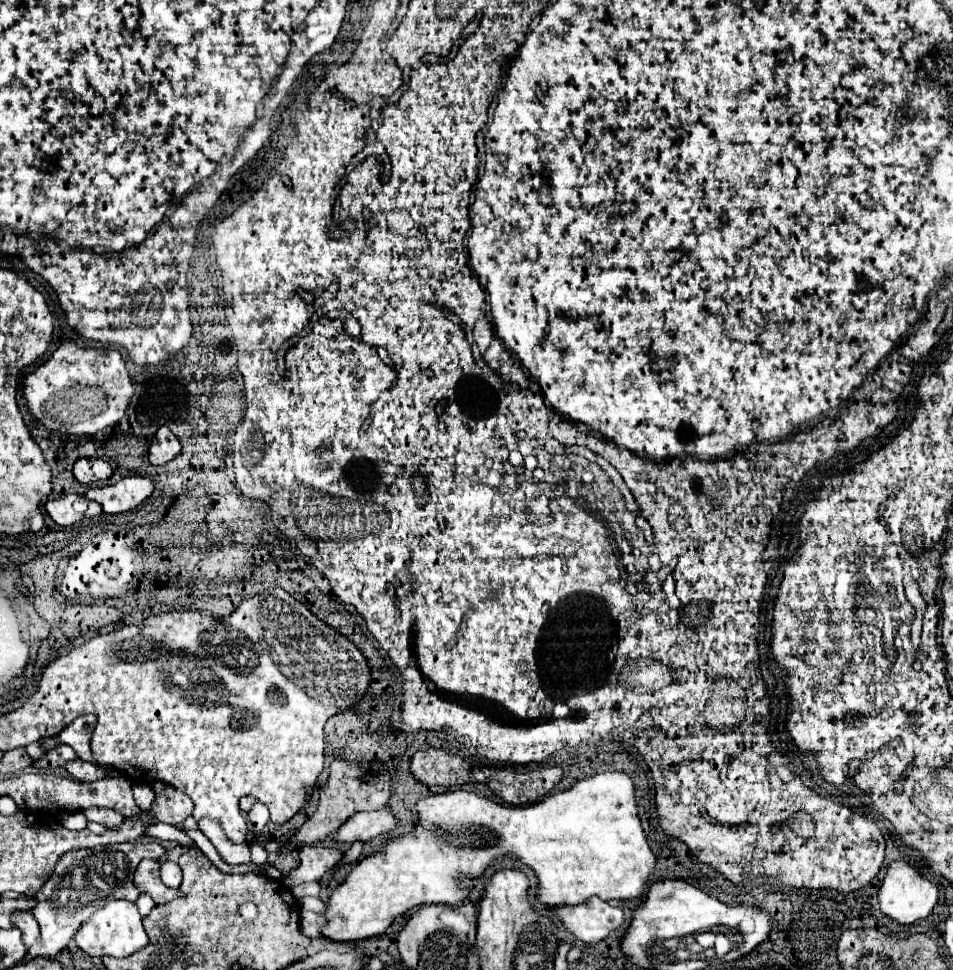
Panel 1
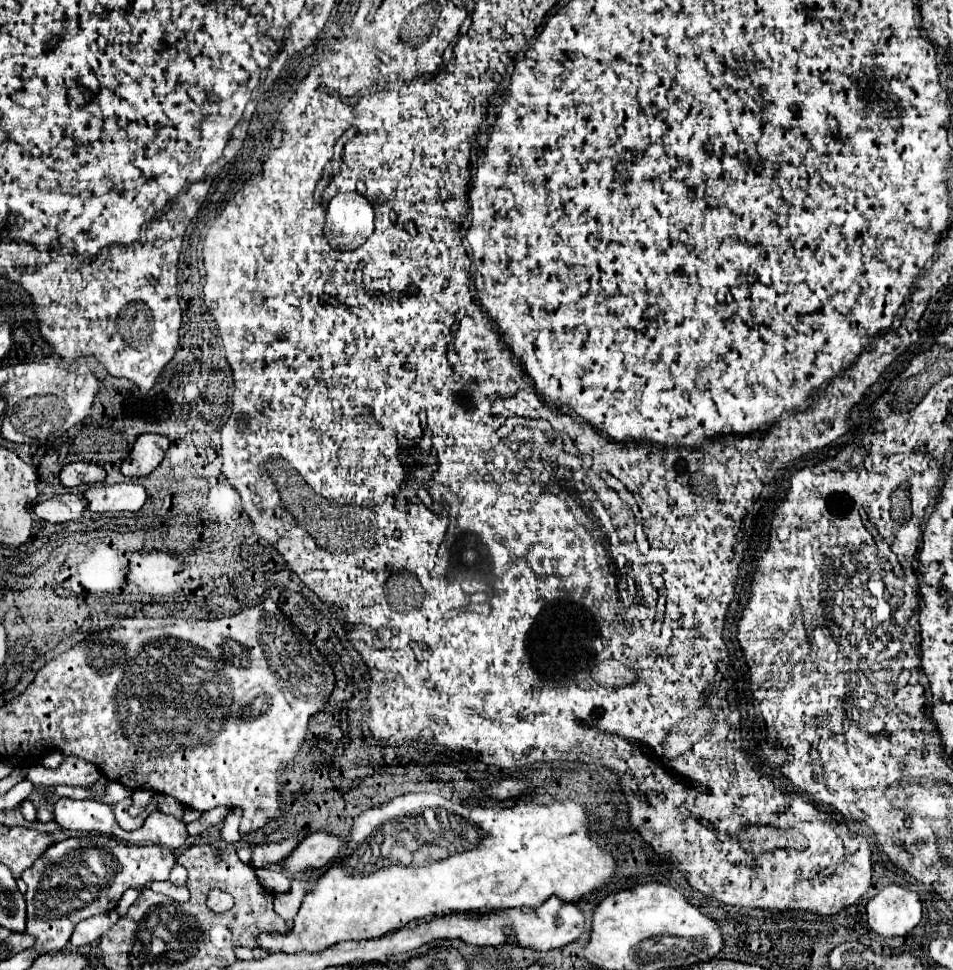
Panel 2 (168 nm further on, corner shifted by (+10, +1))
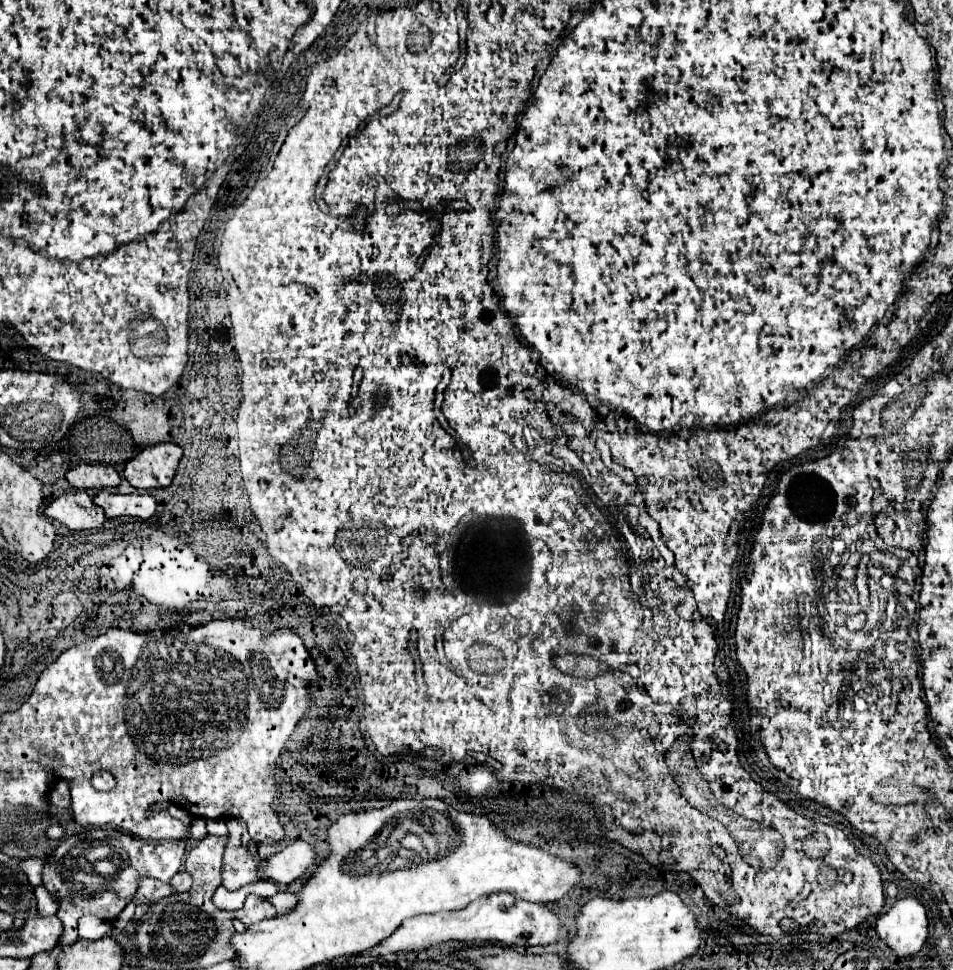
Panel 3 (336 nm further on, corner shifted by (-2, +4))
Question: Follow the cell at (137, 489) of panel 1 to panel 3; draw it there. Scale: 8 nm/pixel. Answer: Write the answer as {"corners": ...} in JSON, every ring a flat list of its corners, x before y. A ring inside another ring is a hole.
{"corners":[[101,490,93,502,105,510,107,518,119,518,119,516,133,516,147,520,155,514,155,500,149,494,111,494,107,490]]}

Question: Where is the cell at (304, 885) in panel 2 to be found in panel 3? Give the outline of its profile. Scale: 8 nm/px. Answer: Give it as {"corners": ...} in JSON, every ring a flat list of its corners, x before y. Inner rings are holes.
{"corners":[[279,892,279,894,275,894,275,896,271,896,271,898,267,898,269,900,269,904,277,910,277,912,285,912,285,910,289,910,289,908,295,908,295,900,297,900,297,894,295,892]]}

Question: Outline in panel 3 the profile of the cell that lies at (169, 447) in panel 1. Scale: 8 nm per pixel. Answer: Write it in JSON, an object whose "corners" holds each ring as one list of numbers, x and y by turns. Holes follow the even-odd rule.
{"corners":[[155,444,141,450,133,460,127,462,123,478,137,490,167,488,175,476,177,464,183,456,177,444]]}

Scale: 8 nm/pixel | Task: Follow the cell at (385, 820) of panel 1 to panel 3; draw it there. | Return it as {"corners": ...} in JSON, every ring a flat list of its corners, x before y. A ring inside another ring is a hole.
{"corners":[[297,840,267,858,263,866,259,866,259,880,271,880,275,884,289,886,315,862,315,858,317,852,313,850,313,846,303,840]]}

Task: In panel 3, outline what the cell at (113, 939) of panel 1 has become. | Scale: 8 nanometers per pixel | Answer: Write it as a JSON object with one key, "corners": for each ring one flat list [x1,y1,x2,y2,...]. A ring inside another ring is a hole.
{"corners":[[95,916,79,918,79,938,85,938,85,940,103,938,111,928,113,928,111,922,103,922,101,918,95,918]]}

